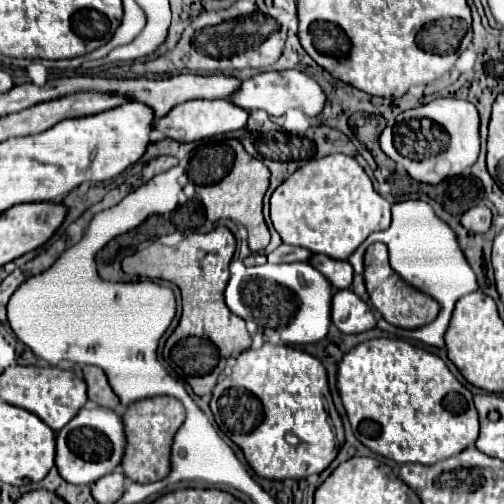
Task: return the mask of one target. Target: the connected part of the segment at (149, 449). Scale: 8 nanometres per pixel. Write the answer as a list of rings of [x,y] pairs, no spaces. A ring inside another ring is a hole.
[[[152,396],[130,404],[122,414],[124,434],[126,434],[126,450],[122,456],[122,472],[126,478],[138,484],[156,482],[170,472],[170,446],[176,430],[182,426],[186,418],[184,406],[180,400],[172,396]]]

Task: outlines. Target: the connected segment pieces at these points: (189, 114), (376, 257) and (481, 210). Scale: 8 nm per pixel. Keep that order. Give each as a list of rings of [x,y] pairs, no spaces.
[[[228,98],[190,100],[186,104],[178,104],[164,118],[156,120],[154,128],[164,132],[168,138],[178,140],[178,142],[194,142],[194,140],[216,136],[216,134],[226,134],[226,132],[234,132],[234,130],[246,128],[248,114],[250,114],[248,110],[242,110],[240,106],[234,106]]]
[[[382,242],[372,244],[364,254],[364,282],[366,282],[366,290],[370,294],[372,306],[392,326],[420,328],[420,326],[426,326],[428,322],[432,322],[438,316],[438,310],[440,310],[438,302],[434,298],[422,294],[420,290],[408,286],[406,282],[402,282],[402,278],[390,268],[390,264],[388,264],[388,248]]]
[[[474,206],[460,216],[460,224],[470,232],[476,230],[476,234],[478,232],[488,232],[490,220],[492,220],[492,214],[486,206]]]

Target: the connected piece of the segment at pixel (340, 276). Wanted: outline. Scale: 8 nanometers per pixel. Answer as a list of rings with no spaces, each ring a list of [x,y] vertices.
[[[312,254],[310,260],[308,260],[314,268],[318,268],[326,278],[328,282],[342,290],[342,288],[350,288],[352,284],[352,266],[348,260],[334,260],[334,258],[326,258],[326,256],[318,256],[318,254]]]

